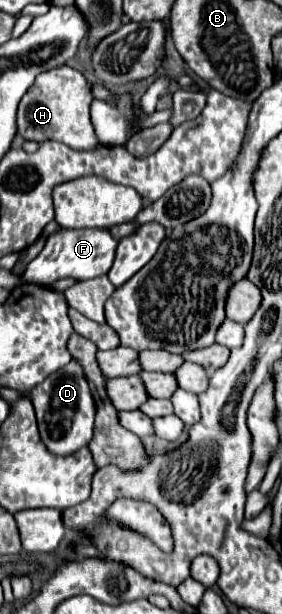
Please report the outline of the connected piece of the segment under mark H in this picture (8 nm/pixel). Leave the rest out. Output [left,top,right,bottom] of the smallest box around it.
[17,65,101,151]

